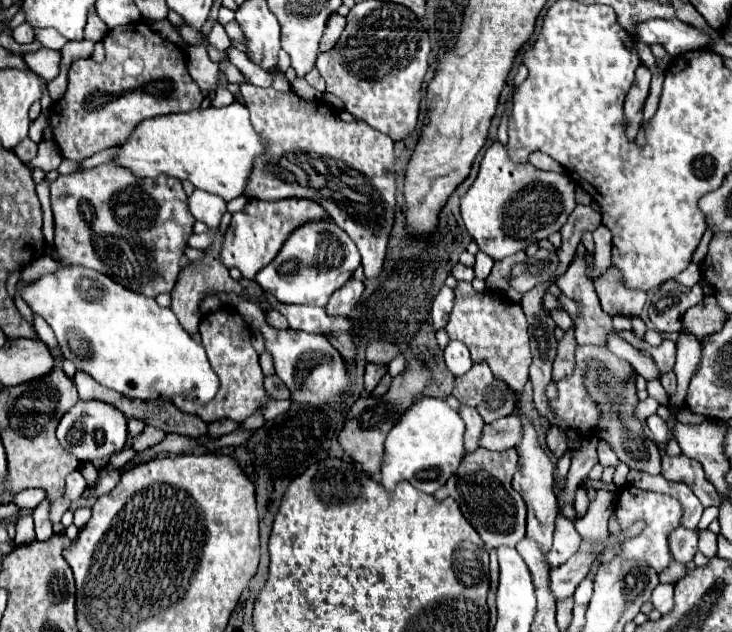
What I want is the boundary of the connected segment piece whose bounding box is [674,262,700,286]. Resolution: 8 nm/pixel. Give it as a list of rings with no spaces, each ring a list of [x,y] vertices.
[[[692,262],[680,276],[676,276],[674,278],[676,282],[680,282],[680,284],[684,284],[684,286],[694,286],[698,280],[700,280],[700,268]]]

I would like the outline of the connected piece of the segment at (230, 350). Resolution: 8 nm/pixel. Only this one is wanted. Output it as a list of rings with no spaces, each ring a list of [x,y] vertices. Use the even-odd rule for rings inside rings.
[[[234,308],[210,312],[200,322],[200,334],[202,334],[202,346],[206,348],[208,360],[220,378],[220,392],[206,406],[198,406],[188,398],[176,398],[174,402],[182,412],[196,414],[206,422],[214,422],[214,418],[218,418],[218,420],[230,418],[234,422],[244,422],[260,406],[264,406],[264,418],[266,420],[274,420],[278,414],[284,414],[290,408],[290,400],[270,400],[266,396],[264,386],[262,386],[264,374],[260,370],[260,364],[258,364],[258,352],[250,344],[250,328],[238,316],[238,312]],[[222,326],[224,326],[224,330],[220,330]]]

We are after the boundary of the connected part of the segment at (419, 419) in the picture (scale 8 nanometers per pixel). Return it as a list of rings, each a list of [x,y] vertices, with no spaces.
[[[420,398],[414,402],[414,406],[402,416],[402,420],[392,428],[392,432],[386,438],[384,444],[384,466],[382,466],[382,484],[386,490],[394,490],[394,486],[400,480],[408,480],[416,490],[422,490],[426,494],[434,494],[438,488],[444,486],[444,482],[456,472],[456,466],[460,466],[460,458],[464,458],[464,422],[458,412],[454,412],[446,400],[440,398]]]

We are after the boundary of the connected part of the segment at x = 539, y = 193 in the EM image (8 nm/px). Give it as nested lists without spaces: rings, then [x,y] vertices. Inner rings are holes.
[[[494,142],[480,162],[474,184],[460,200],[462,220],[480,250],[502,260],[558,232],[576,206],[574,188],[574,182],[564,174],[536,170],[532,164],[514,164],[506,146]]]

